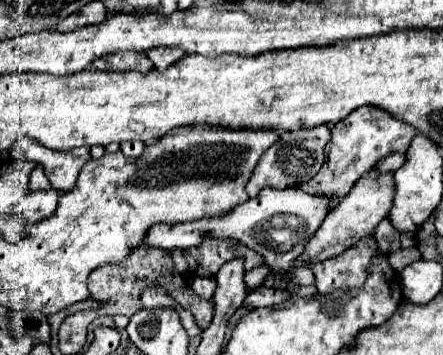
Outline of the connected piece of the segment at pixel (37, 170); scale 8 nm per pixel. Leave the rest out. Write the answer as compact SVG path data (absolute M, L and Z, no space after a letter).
M36 165L36 167L34 167L32 177L30 177L30 187L28 187L28 189L30 189L30 191L50 189L50 181L46 179L46 175L44 175L44 171L42 171L42 167L40 167L40 165Z

